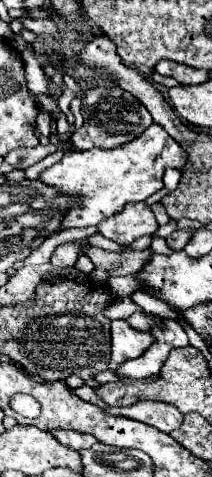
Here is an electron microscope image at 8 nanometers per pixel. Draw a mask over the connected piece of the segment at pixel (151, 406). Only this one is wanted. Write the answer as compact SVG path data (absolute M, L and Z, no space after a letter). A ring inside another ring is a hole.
M140 401L130 407L108 407L106 413L136 419L136 421L152 425L164 433L170 433L176 427L180 427L180 423L184 419L184 415L176 407L172 407L168 403L160 403L160 401Z

